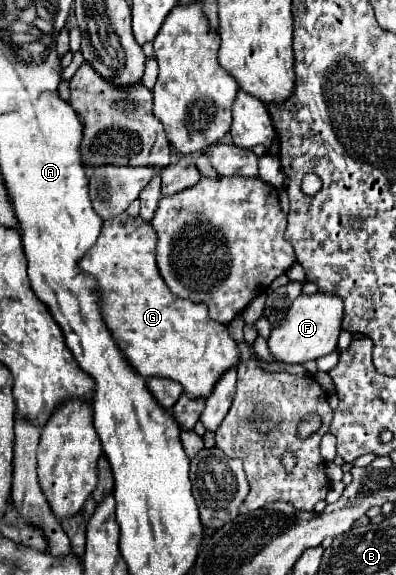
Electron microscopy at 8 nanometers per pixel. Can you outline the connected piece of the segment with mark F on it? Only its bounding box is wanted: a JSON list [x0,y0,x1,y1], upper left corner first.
[268,292,344,364]

